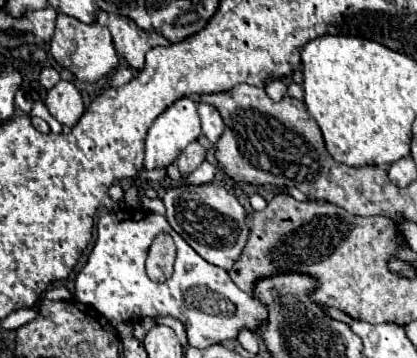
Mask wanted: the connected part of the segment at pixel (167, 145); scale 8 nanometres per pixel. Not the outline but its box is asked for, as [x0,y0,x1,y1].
[146,97,200,169]

